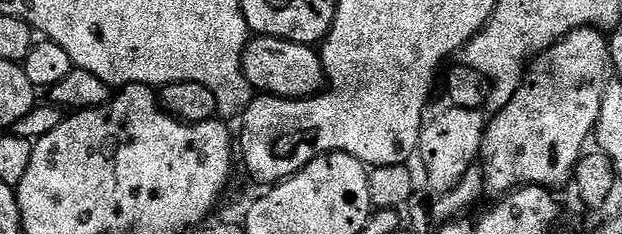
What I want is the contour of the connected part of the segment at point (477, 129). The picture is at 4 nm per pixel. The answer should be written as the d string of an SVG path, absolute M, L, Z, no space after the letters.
M448 106L445 112L440 112L436 117L429 119L420 131L420 147L418 160L424 163L424 172L428 175L428 184L436 191L443 194L451 191L469 167L477 163L480 147L484 141L486 116L483 111L475 108L458 108Z

